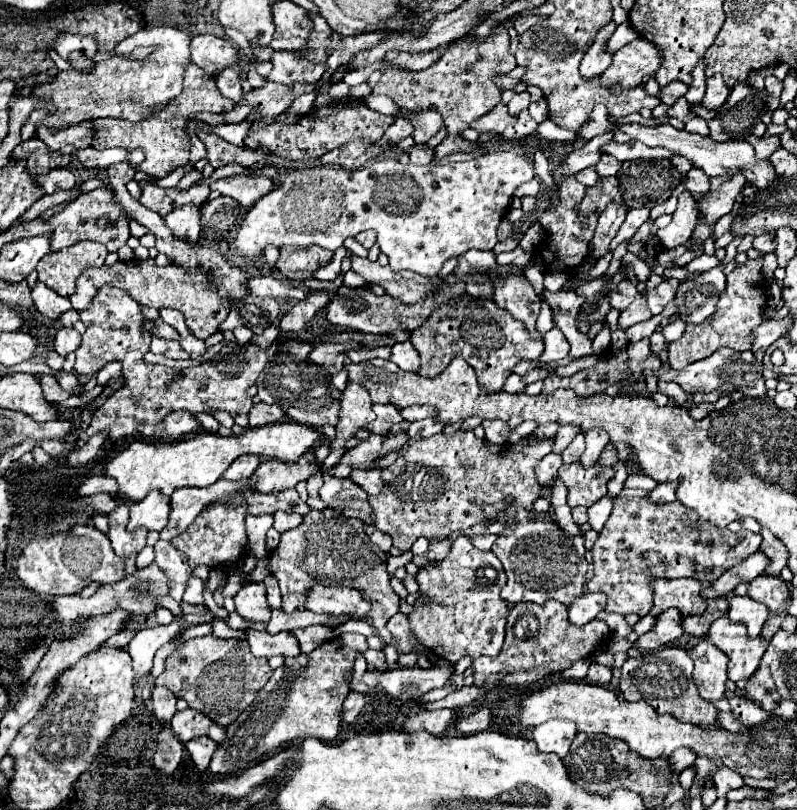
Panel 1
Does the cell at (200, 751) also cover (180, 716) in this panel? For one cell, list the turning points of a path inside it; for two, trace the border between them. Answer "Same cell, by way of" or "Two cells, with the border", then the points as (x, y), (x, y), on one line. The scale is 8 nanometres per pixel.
Two cells, with the border (184, 744), (187, 743), (187, 741), (191, 741), (192, 738), (202, 736), (210, 737), (213, 741), (216, 741), (218, 744)

